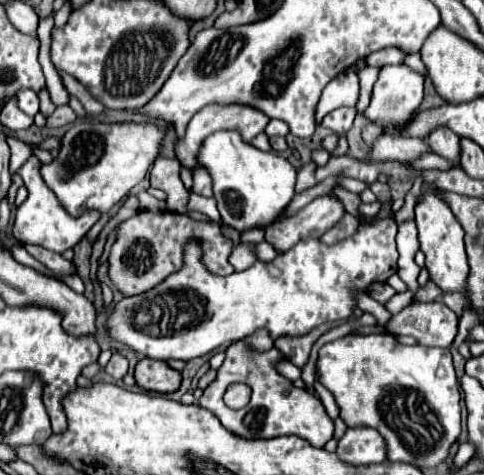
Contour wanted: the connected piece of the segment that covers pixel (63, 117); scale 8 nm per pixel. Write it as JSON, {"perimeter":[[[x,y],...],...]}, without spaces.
{"perimeter":[[[59,105],[53,111],[53,115],[47,119],[47,125],[49,127],[61,127],[61,125],[67,125],[73,121],[75,121],[75,111],[69,105]]]}

